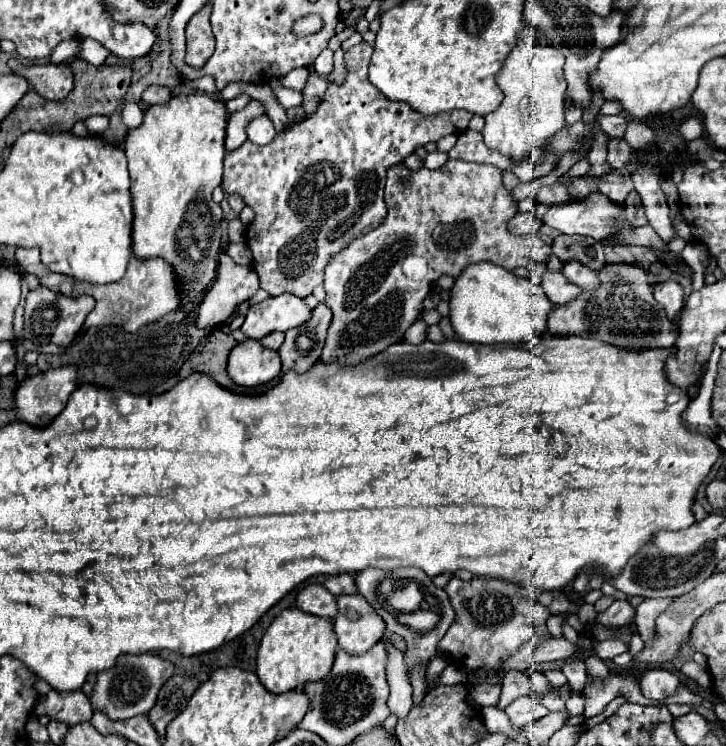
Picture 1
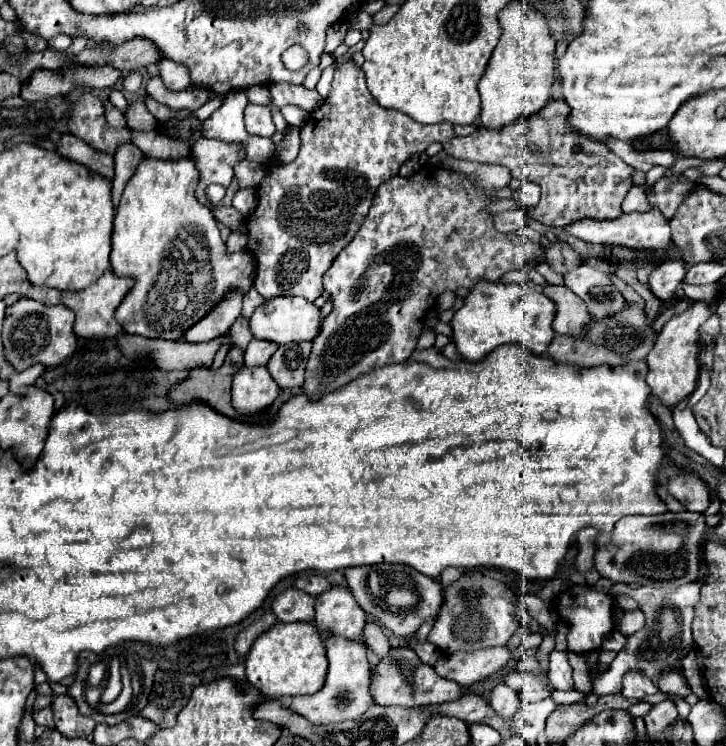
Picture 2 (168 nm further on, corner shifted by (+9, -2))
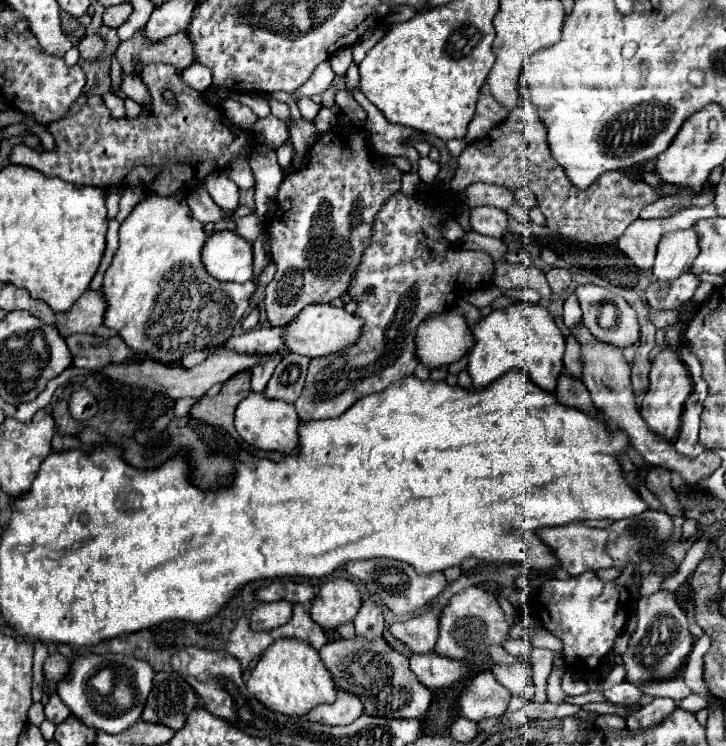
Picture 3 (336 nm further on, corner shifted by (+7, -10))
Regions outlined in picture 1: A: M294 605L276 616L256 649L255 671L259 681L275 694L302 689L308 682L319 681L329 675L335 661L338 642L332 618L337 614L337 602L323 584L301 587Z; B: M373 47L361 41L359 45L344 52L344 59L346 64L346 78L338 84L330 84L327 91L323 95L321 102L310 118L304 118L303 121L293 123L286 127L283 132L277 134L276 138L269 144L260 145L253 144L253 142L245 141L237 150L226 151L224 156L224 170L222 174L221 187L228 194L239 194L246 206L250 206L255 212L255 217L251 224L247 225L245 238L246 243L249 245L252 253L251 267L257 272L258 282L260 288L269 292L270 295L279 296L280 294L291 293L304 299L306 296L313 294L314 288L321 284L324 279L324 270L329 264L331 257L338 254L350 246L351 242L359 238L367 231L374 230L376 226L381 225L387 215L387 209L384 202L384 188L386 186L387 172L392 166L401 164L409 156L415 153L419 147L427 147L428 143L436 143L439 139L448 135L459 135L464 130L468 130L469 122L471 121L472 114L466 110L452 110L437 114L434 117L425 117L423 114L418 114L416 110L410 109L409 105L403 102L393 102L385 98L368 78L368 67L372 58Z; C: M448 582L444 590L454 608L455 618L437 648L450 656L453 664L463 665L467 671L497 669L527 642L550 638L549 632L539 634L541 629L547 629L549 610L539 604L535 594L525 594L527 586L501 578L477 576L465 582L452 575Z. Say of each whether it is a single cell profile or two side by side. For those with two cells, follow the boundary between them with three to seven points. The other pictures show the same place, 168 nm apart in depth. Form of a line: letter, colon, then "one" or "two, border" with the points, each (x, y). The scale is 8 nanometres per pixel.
A: two, border (293, 606), (312, 613), (331, 619)
B: one
C: one

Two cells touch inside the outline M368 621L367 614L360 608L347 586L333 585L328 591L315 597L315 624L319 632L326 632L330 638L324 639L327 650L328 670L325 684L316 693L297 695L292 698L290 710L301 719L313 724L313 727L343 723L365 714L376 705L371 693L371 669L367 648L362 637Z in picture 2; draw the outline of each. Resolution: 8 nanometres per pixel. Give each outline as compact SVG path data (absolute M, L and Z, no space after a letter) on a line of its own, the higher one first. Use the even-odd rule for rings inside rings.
M333 585L315 597L315 624L332 638L361 641L368 621L347 586Z
M339 638L323 640L327 650L328 670L325 684L316 693L309 695L297 695L292 698L290 710L301 719L313 724L313 727L343 723L353 720L365 714L371 706L376 705L371 693L371 669L368 662L367 648L361 641Z

